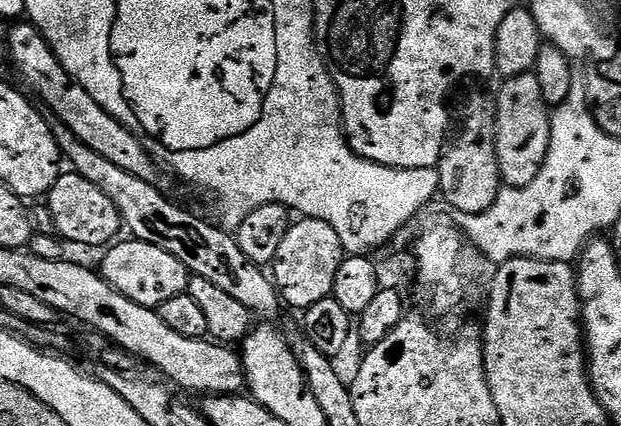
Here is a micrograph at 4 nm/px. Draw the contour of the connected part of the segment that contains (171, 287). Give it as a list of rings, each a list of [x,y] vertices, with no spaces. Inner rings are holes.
[[[118,241],[104,251],[105,259],[102,260],[101,266],[99,265],[99,273],[107,280],[107,284],[111,284],[111,288],[123,292],[127,300],[135,300],[135,304],[143,304],[150,308],[159,307],[163,300],[171,300],[171,296],[179,296],[188,291],[191,277],[189,270],[183,264],[179,264],[179,260],[171,256],[171,252],[155,248],[155,244],[128,241]]]

